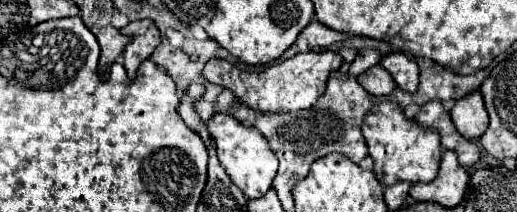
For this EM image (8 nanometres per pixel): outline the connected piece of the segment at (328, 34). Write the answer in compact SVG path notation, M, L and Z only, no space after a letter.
M316 19L310 21L310 25L300 33L300 37L306 41L306 45L308 45L310 49L314 49L314 47L326 49L326 47L330 47L332 43L338 43L338 41L348 39L346 33L338 33L338 31L334 31L334 29L328 29L326 25L320 25Z

